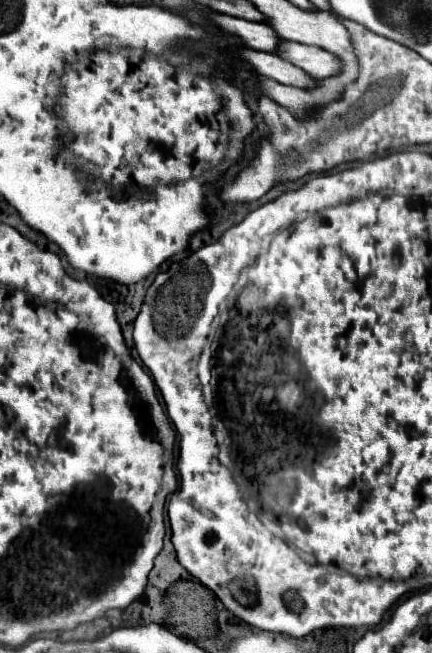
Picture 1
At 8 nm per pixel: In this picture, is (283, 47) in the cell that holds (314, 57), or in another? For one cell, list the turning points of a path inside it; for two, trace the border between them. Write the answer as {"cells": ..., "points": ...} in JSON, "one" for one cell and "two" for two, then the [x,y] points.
{"cells":"one","points":[[298,52]]}

